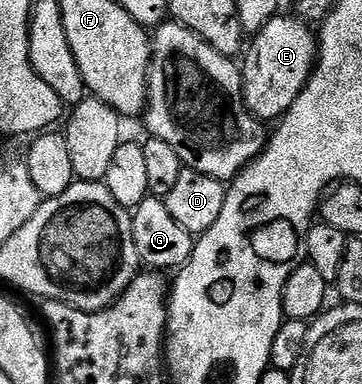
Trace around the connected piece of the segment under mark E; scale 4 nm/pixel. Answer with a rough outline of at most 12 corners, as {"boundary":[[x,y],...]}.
{"boundary":[[271,18],[241,62],[247,110],[264,124],[301,96],[316,31]]}

